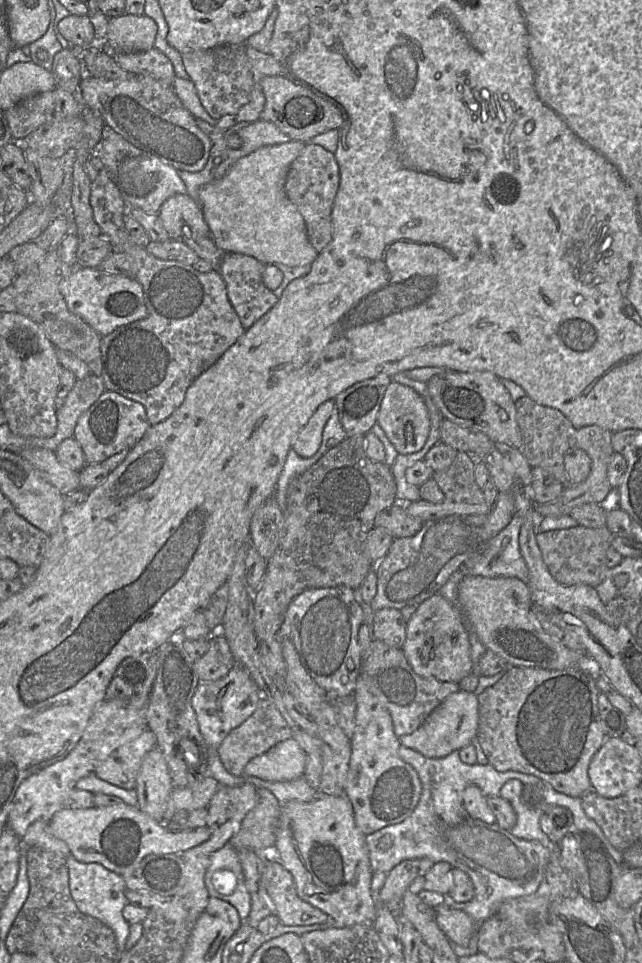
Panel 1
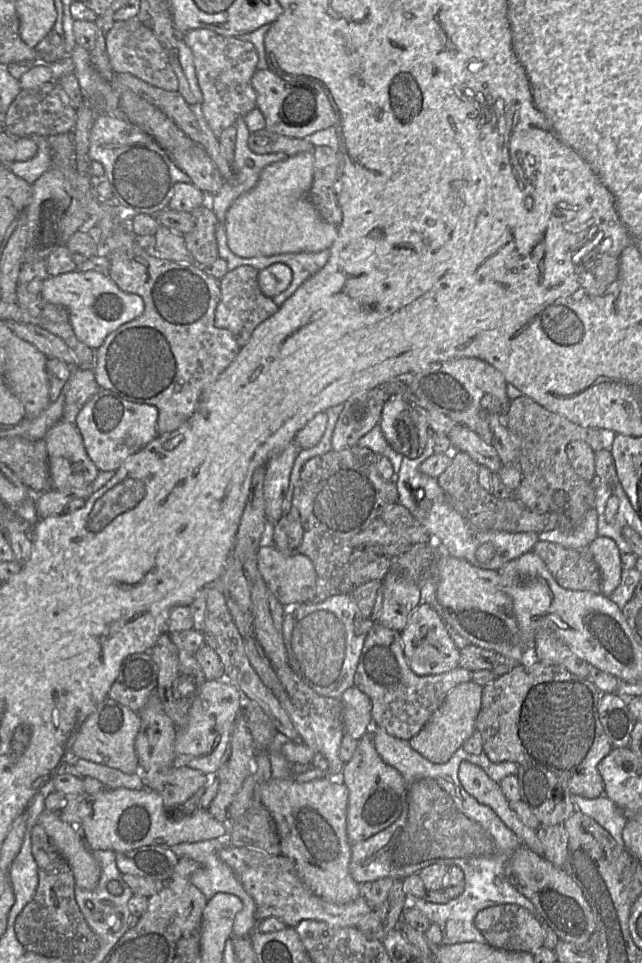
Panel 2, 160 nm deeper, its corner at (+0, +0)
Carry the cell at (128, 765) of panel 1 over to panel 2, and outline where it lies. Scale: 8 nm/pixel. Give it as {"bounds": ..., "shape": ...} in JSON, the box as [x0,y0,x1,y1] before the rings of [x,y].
{"bounds":[70,697,141,774],"shape":[[[106,697],[82,724],[71,747],[70,756],[102,764],[126,774],[138,772],[135,740],[140,726],[141,719],[137,712]]]}

